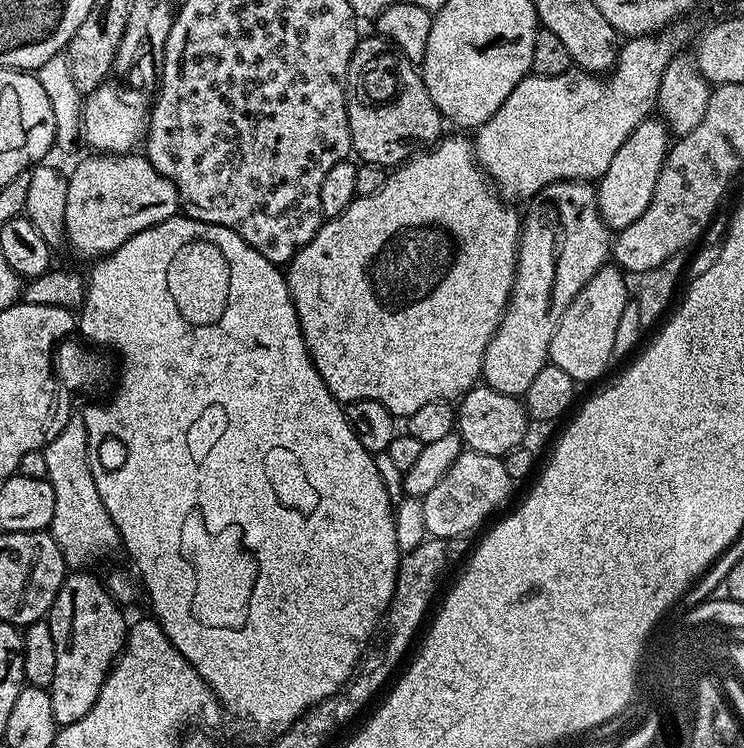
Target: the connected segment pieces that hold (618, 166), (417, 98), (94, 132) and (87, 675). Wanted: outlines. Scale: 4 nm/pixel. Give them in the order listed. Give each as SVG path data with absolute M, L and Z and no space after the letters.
M660 118L644 120L634 130L634 134L622 142L622 150L614 154L614 162L610 162L595 185L598 210L609 229L619 230L630 226L630 222L638 222L638 218L646 214L646 206L650 206L650 200L654 198L654 188L658 186L658 176L669 149L668 126Z
M369 34L365 40L363 37L363 39L357 43L354 54L350 58L350 66L348 67L346 95L348 97L348 125L350 126L350 134L352 135L352 152L355 153L355 155L360 155L361 157L359 159L363 161L363 163L378 164L381 168L388 170L393 166L399 166L411 160L412 157L417 155L425 146L435 145L437 141L441 139L442 133L440 133L440 124L442 125L442 117L439 110L434 106L430 94L426 90L423 75L418 71L417 65L413 64L411 60L407 60L389 40L383 40L383 38L378 35Z
M105 82L93 92L87 93L83 101L83 119L80 122L82 140L88 143L96 154L128 154L136 143L145 139L150 115L149 101L144 101L145 93L135 87L123 88L120 84Z
M76 570L65 575L62 586L58 590L58 598L54 598L52 608L46 617L50 626L50 634L54 638L54 682L48 689L50 706L54 706L54 718L57 725L73 724L82 718L94 706L98 698L98 690L102 690L102 682L116 663L117 656L124 650L124 639L128 637L129 621L124 621L125 609L117 603L105 587L105 581L91 576L88 570Z

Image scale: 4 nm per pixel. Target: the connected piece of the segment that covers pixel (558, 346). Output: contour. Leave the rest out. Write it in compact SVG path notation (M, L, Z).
M609 262L582 286L582 290L566 306L554 338L550 342L548 359L558 370L566 370L570 378L578 382L596 380L614 360L614 333L618 331L618 321L622 319L622 310L630 303L625 273L615 263Z

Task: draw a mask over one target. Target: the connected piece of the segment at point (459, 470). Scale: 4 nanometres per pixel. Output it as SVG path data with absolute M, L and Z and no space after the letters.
M471 450L461 451L460 457L442 474L442 482L422 497L424 504L424 528L429 537L451 542L455 536L472 532L495 508L500 508L508 500L514 488L510 474L499 456L482 454Z

